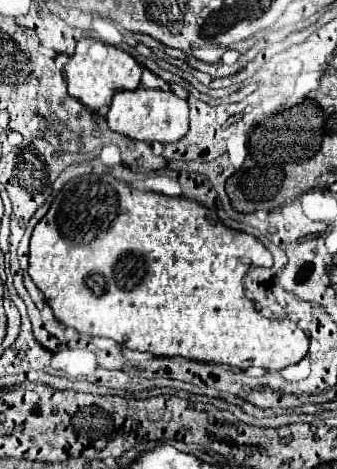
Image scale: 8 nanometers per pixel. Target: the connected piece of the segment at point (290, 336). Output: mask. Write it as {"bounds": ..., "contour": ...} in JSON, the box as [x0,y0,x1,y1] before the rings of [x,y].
{"bounds":[28,174,310,370],"contour":[[[88,174],[88,176],[78,176],[78,178],[70,180],[58,192],[58,196],[54,198],[46,216],[36,224],[36,228],[32,232],[32,238],[30,238],[30,268],[28,268],[28,272],[34,280],[34,284],[42,290],[48,306],[54,310],[54,316],[64,326],[76,328],[80,334],[112,338],[116,342],[124,342],[124,346],[130,348],[130,350],[152,352],[156,356],[184,356],[188,360],[198,360],[198,362],[232,364],[240,370],[244,370],[246,366],[260,366],[260,368],[266,368],[266,370],[282,370],[290,364],[298,364],[308,354],[310,340],[304,334],[304,330],[300,330],[296,326],[296,322],[266,318],[254,308],[254,302],[246,298],[242,278],[244,278],[250,264],[272,266],[270,250],[252,234],[232,230],[232,228],[224,226],[222,222],[214,224],[214,212],[210,208],[206,208],[204,204],[200,204],[196,200],[188,200],[188,198],[172,198],[172,196],[166,196],[166,194],[142,192],[142,190],[130,188],[128,184],[114,178],[112,174],[102,174],[102,176]]]}

